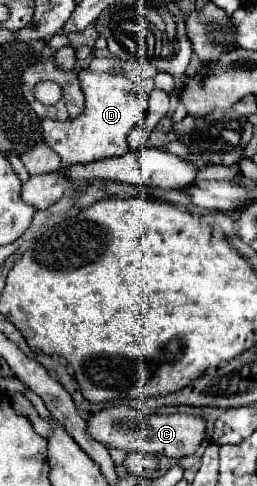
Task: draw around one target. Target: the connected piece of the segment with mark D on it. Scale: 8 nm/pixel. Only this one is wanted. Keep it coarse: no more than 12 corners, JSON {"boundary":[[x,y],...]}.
{"boundary":[[81,70],[85,114],[41,122],[61,168],[123,156],[149,94]]}

